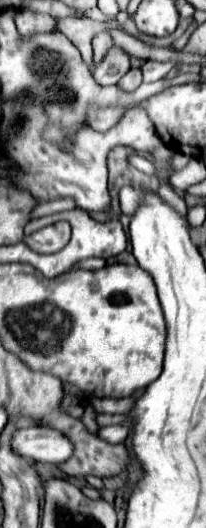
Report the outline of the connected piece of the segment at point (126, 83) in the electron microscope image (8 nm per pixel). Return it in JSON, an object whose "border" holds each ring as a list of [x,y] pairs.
{"border":[[[131,68],[131,70],[117,82],[117,86],[119,86],[121,90],[127,90],[127,92],[135,90],[139,84],[141,84],[141,70],[139,70],[139,68]]]}

